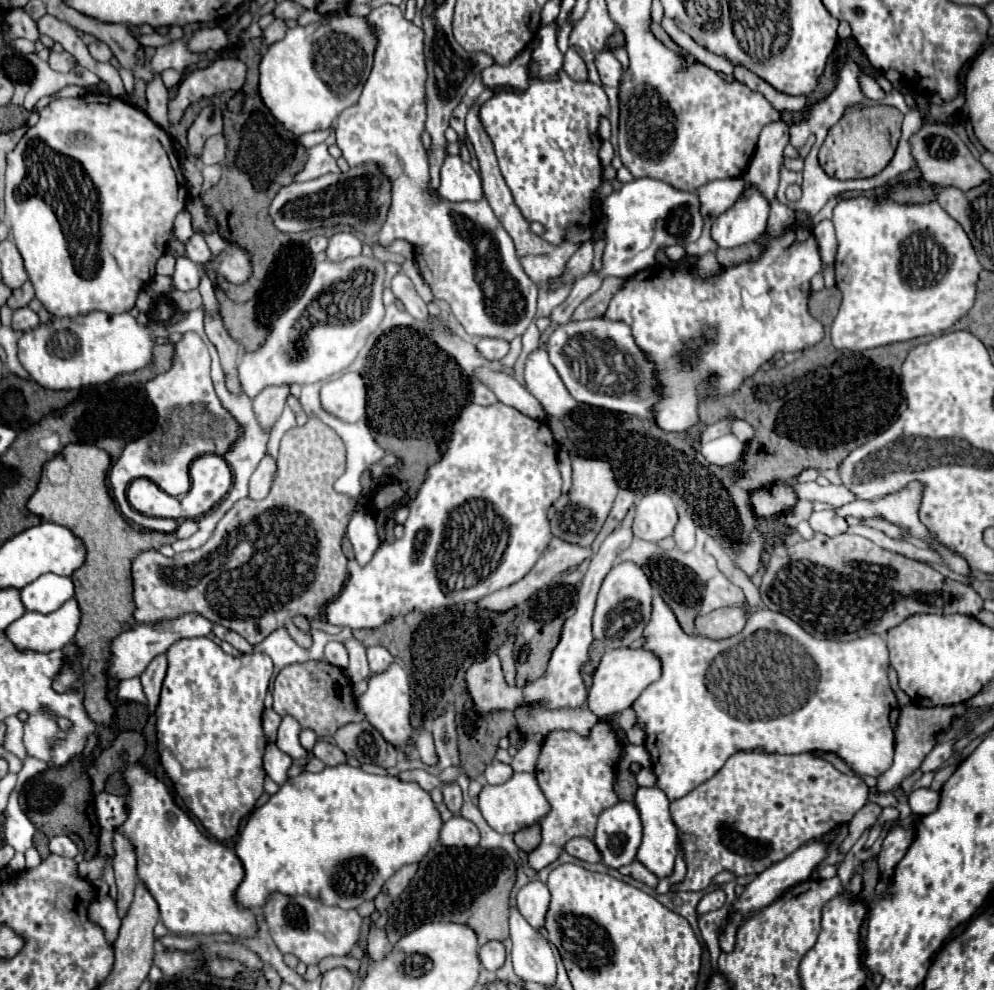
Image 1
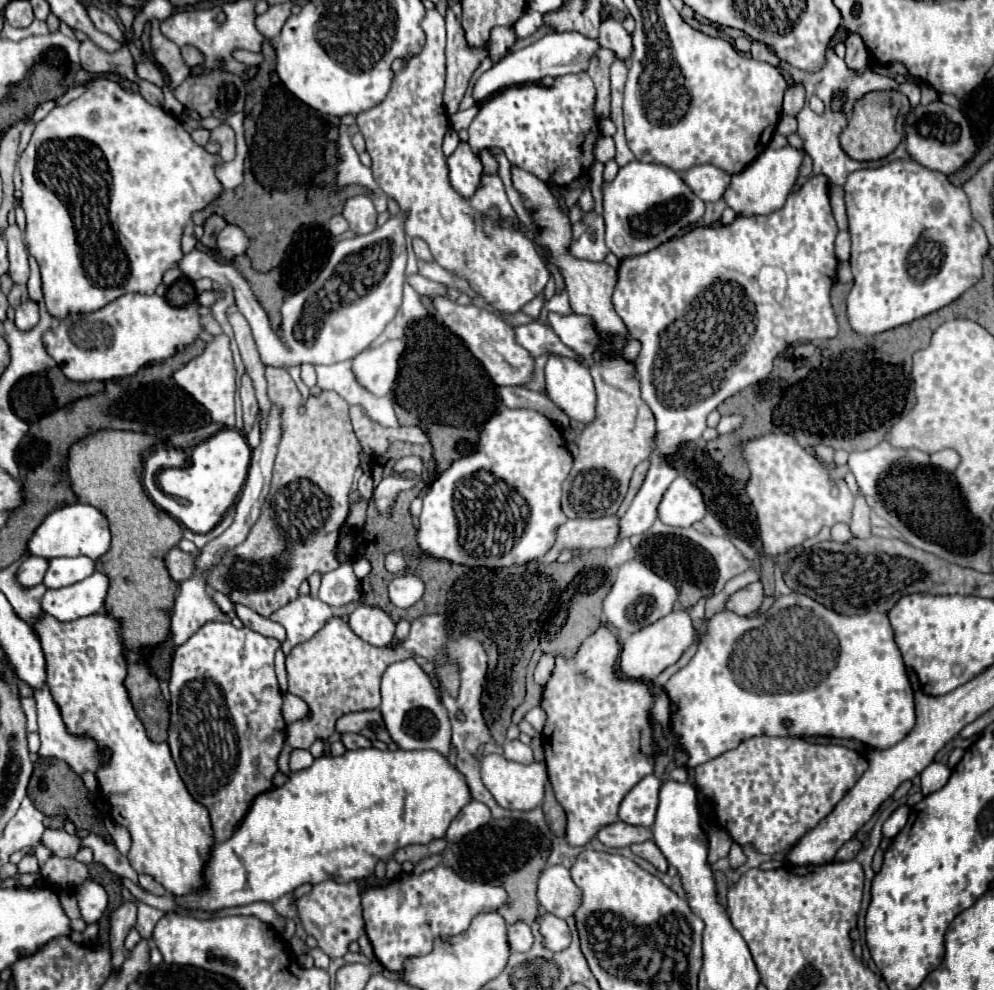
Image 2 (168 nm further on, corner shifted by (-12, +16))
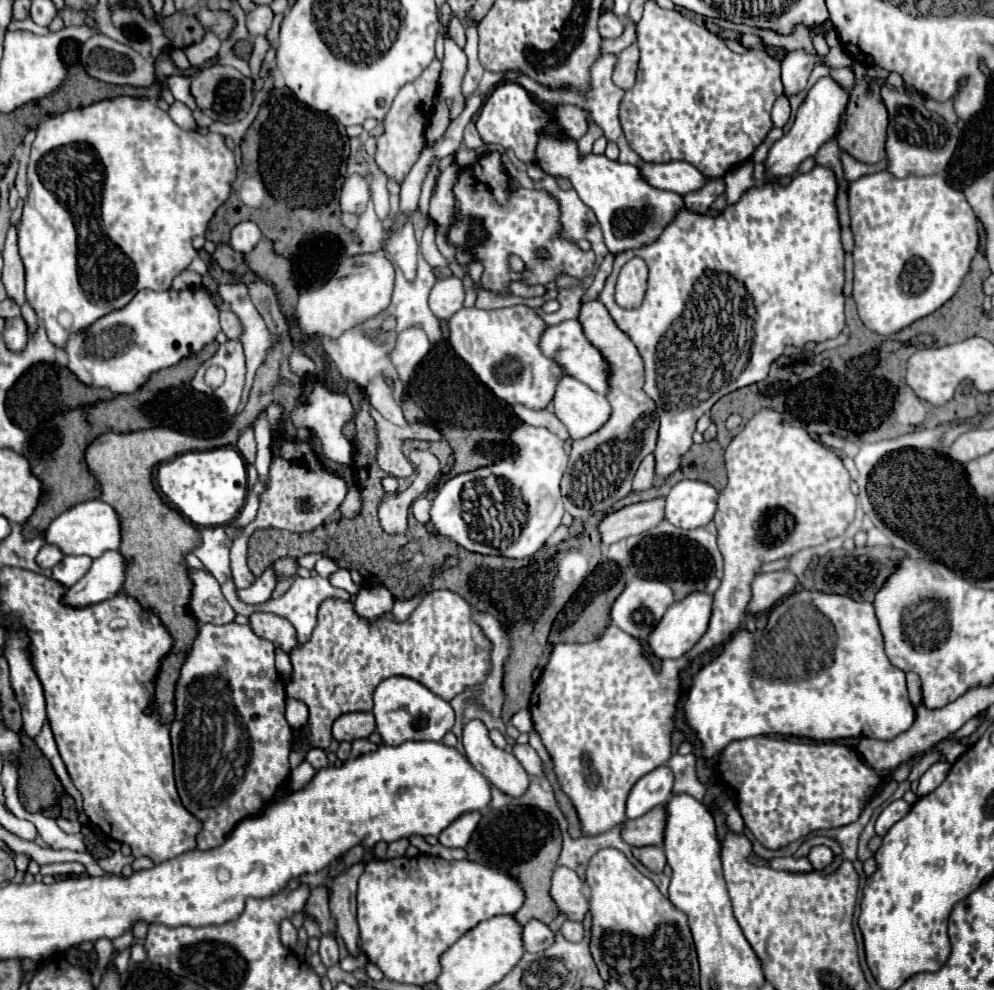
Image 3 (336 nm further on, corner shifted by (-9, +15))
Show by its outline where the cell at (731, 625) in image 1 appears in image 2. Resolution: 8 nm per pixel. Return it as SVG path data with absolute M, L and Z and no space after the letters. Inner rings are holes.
M758 580L758 582L752 582L752 584L744 586L736 594L732 594L728 604L726 604L726 610L736 612L740 616L750 616L760 608L762 598L764 598L764 586Z

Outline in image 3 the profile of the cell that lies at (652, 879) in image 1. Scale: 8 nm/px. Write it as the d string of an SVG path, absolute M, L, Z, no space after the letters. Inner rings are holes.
M659 845L633 847L633 857L639 859L653 873L661 873L665 867L665 855L663 855L663 849Z

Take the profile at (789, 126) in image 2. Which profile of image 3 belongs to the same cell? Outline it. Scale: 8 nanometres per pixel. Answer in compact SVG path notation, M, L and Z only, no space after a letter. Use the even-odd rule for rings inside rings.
M781 95L773 105L773 125L783 128L789 121L789 100L785 95Z

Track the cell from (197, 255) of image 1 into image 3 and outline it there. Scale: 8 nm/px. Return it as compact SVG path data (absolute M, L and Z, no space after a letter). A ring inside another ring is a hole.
M243 221L233 227L231 237L229 237L229 245L231 245L231 249L235 249L239 253L249 253L261 237L263 237L261 229L253 221Z

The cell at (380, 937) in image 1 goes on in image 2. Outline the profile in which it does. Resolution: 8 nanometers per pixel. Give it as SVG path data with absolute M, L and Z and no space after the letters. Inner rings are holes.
M438 864L422 874L400 874L386 886L366 886L360 898L366 934L378 962L390 972L402 972L406 958L430 952L436 936L462 934L476 914L504 906L508 894L502 886L464 880L454 868Z

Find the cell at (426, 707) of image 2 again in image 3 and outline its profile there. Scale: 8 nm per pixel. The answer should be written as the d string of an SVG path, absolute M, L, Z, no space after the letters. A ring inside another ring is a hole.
M397 675L397 677L389 677L389 679L381 681L379 687L375 689L373 701L375 701L373 715L377 719L377 731L387 745L401 745L405 741L441 741L441 737L445 733L449 733L455 723L455 713L453 713L451 705L447 701L443 701L441 697L437 697L435 693L431 693L425 685L421 685L419 681L409 679L409 677Z

